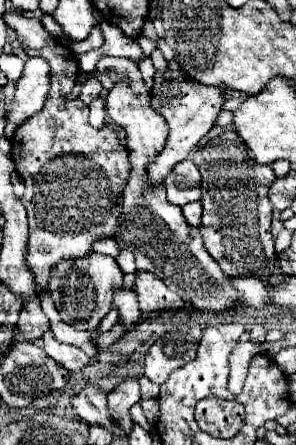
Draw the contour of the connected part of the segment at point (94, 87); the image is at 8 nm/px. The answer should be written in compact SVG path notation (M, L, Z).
M92 77L92 79L84 81L84 85L82 85L82 93L80 93L80 99L82 99L86 105L90 105L96 97L100 97L102 89L104 89L102 83L100 83L96 77Z

